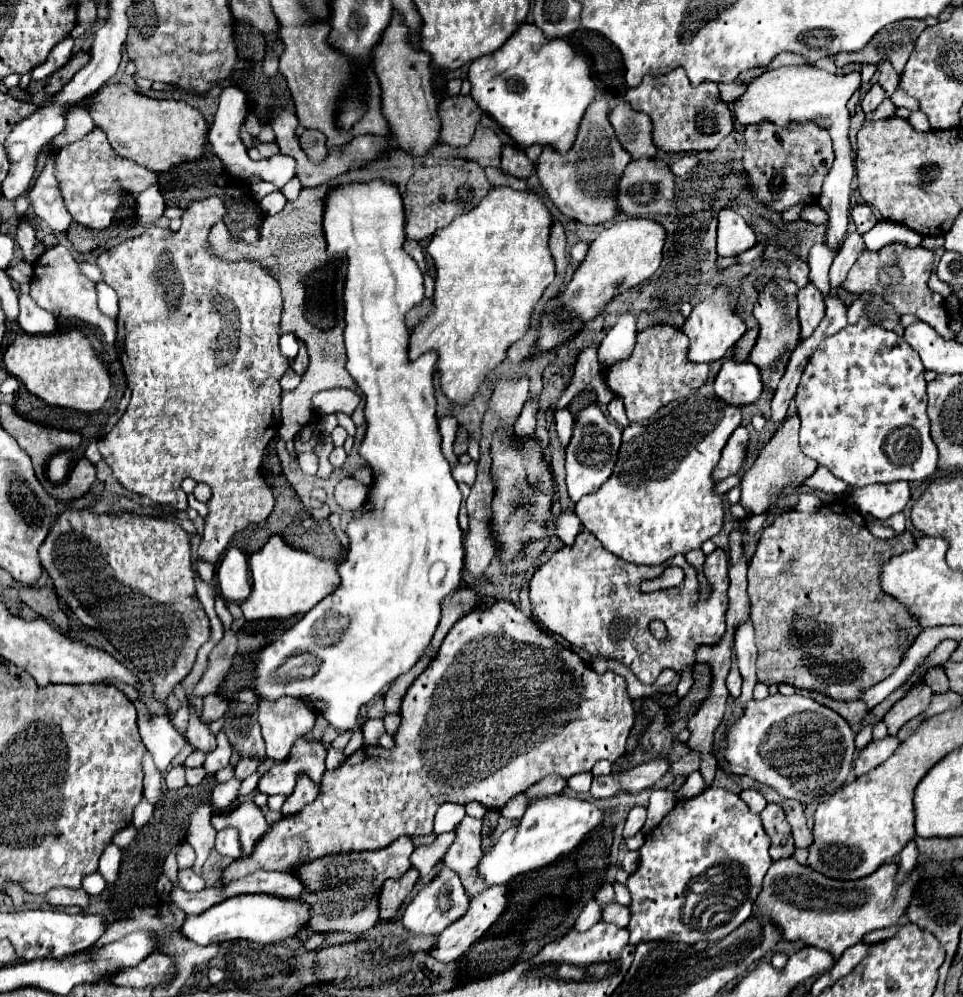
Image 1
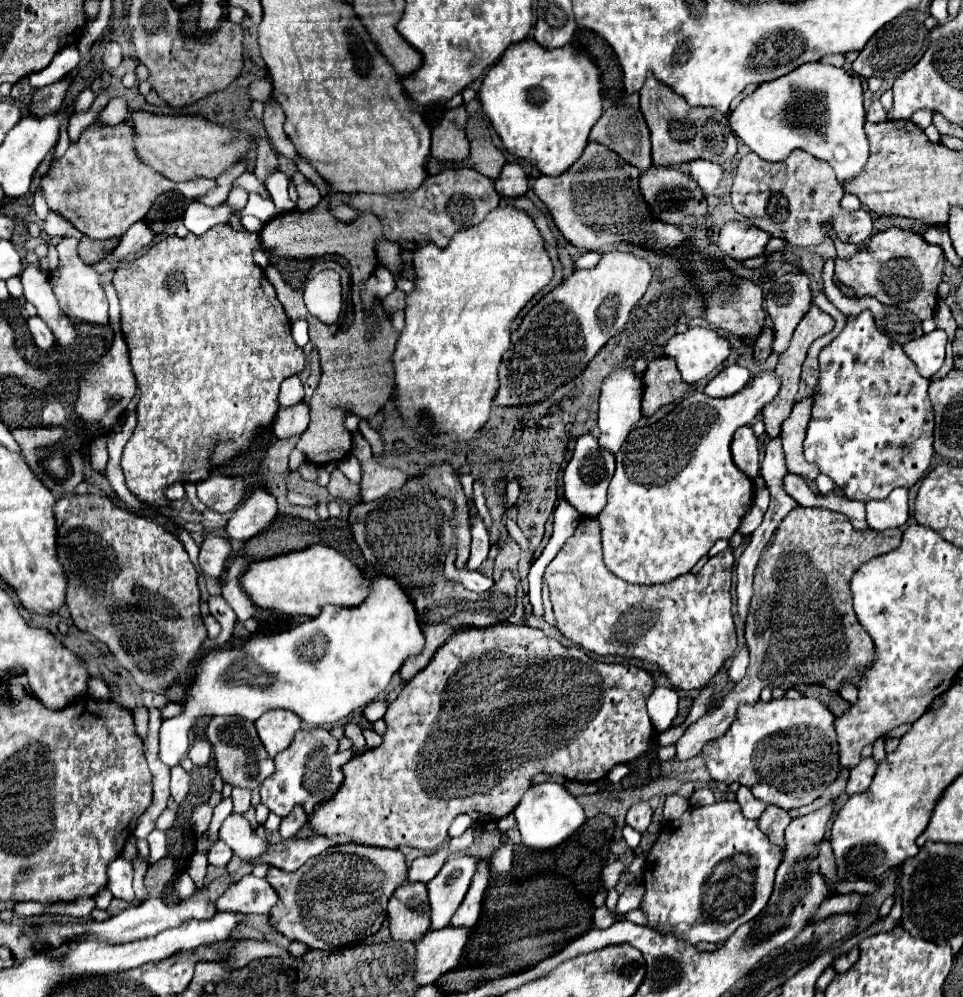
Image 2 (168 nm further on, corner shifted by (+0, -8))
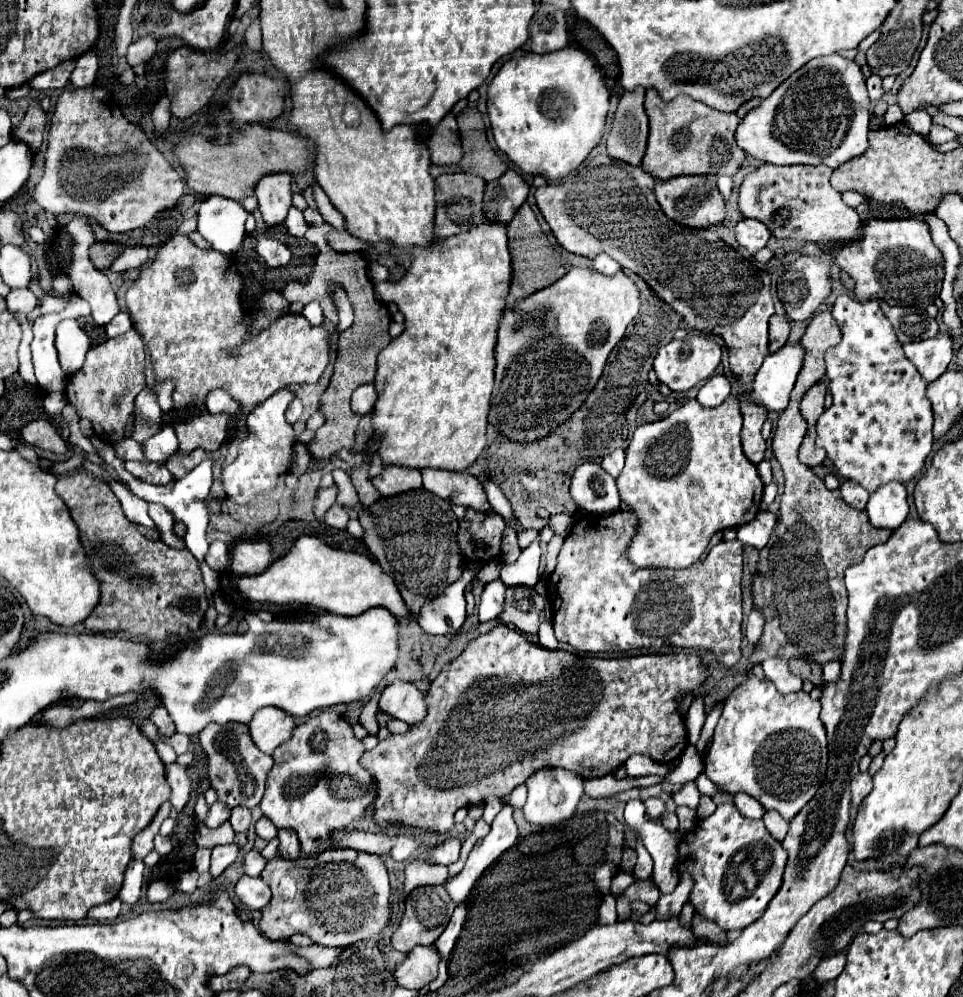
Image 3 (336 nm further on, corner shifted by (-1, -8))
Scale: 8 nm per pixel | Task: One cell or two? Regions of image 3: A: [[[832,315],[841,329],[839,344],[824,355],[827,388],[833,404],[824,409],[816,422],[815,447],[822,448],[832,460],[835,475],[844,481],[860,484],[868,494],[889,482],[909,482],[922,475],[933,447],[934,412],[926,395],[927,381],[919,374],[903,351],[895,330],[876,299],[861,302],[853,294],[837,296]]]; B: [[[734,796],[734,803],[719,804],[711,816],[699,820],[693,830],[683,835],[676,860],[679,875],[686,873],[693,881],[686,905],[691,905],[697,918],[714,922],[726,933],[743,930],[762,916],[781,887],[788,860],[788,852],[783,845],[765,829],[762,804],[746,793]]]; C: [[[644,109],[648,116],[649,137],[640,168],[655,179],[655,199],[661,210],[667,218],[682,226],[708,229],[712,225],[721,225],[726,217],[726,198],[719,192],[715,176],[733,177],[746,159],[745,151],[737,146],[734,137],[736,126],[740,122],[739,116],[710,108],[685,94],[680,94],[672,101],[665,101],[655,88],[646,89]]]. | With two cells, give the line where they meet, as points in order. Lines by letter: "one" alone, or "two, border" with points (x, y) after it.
A: one
B: two, border (734, 803), (746, 817), (761, 819)
C: two, border (714, 176), (711, 174), (681, 174), (667, 179), (655, 179)

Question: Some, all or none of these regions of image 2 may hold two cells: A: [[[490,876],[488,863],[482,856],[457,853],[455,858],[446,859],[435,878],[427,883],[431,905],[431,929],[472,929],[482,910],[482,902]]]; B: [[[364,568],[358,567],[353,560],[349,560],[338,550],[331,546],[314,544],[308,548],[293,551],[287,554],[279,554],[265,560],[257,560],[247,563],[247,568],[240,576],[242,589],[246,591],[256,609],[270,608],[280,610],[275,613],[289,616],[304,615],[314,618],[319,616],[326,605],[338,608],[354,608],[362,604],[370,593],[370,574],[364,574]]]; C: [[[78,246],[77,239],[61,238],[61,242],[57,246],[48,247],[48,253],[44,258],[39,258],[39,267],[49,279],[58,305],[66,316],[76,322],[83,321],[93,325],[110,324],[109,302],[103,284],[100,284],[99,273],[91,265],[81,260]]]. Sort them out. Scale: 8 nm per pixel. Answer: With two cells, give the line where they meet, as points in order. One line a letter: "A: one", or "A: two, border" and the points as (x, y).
A: two, border (485, 862), (478, 867), (465, 895), (450, 917), (448, 926)
B: one
C: two, border (55, 246), (59, 262), (49, 278)

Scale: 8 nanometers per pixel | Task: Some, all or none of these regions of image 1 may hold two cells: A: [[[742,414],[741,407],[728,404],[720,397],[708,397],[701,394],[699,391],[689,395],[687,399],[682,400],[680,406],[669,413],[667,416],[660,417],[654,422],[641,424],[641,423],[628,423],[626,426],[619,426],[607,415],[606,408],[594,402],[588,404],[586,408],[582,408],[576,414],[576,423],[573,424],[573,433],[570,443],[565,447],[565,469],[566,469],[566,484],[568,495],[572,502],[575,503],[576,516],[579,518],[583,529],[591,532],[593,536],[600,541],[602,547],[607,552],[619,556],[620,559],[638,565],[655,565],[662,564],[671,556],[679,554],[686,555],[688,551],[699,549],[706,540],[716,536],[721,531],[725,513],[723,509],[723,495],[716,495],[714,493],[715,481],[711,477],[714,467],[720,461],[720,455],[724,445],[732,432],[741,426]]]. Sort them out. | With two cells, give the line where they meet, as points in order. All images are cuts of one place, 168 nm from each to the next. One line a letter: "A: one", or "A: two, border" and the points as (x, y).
A: two, border (622, 426), (621, 444), (609, 477), (599, 488), (584, 495), (575, 503)

